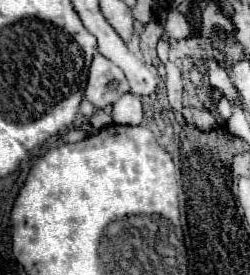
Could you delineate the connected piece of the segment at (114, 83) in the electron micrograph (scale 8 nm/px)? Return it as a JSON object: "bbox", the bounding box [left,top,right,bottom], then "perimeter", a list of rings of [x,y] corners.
{"bbox":[85,53,129,109],"perimeter":[[[95,53],[93,63],[89,67],[85,97],[97,109],[103,109],[115,103],[127,91],[129,91],[129,83],[123,71],[115,63],[111,63],[107,57],[103,57],[101,53]]]}

